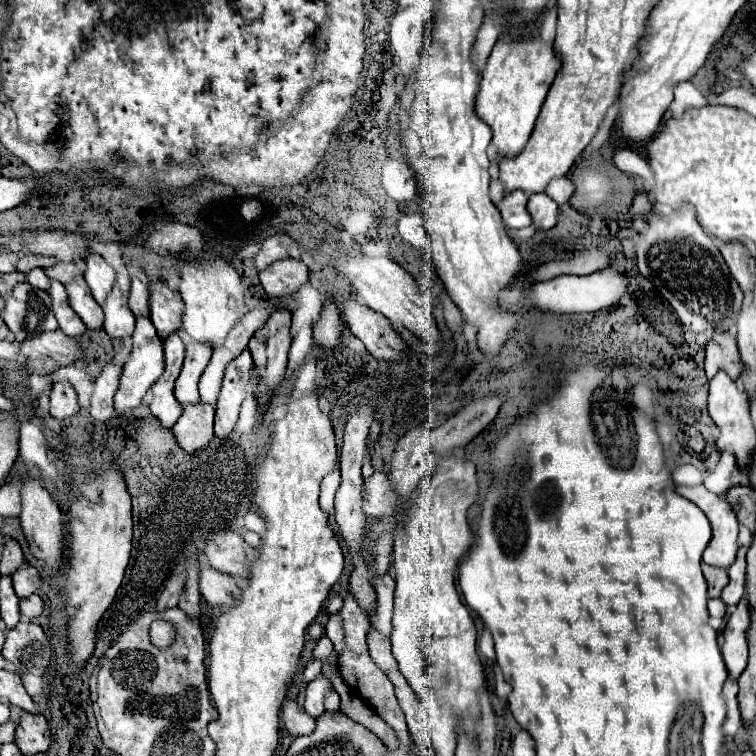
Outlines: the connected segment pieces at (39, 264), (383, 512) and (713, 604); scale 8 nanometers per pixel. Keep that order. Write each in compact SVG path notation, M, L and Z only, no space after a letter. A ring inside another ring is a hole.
M25 254L19 258L19 264L17 264L17 270L21 272L31 272L33 268L49 268L53 266L57 260L55 258L37 258L37 256L31 256L31 254Z
M375 472L369 480L365 480L363 492L363 512L369 518L389 516L397 508L397 492L389 488L389 478L383 472Z
M713 598L709 600L709 614L713 620L717 620L721 624L721 618L725 616L725 604L721 598Z

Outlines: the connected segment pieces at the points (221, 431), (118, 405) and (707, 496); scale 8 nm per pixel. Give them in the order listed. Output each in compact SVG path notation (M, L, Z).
M245 350L225 370L225 378L217 402L217 414L215 414L215 436L219 440L225 440L237 424L239 410L245 400L245 382L249 378L251 366L253 366L251 354L249 350Z
M139 318L137 320L137 328L133 332L133 352L123 368L123 376L121 376L121 384L119 390L115 394L115 412L117 414L129 414L131 410L135 410L141 402L143 396L147 394L147 390L157 382L157 378L161 376L165 366L163 360L163 342L159 340L153 324L149 318Z
M703 484L697 486L675 486L675 492L683 498L697 504L711 522L713 536L703 552L703 562L709 566L729 568L735 562L735 554L739 550L737 534L739 522L723 496L709 492Z

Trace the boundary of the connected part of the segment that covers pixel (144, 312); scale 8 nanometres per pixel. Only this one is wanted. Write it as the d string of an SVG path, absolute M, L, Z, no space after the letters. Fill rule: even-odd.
M143 270L135 272L131 278L129 308L135 316L149 316L149 280Z

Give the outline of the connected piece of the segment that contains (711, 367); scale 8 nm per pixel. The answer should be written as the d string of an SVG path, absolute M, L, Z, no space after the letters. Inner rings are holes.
M727 332L715 334L713 340L709 340L709 344L707 344L707 358L705 358L705 372L707 372L709 380L717 372L727 372L733 380L739 378L741 364L739 364L737 344Z

